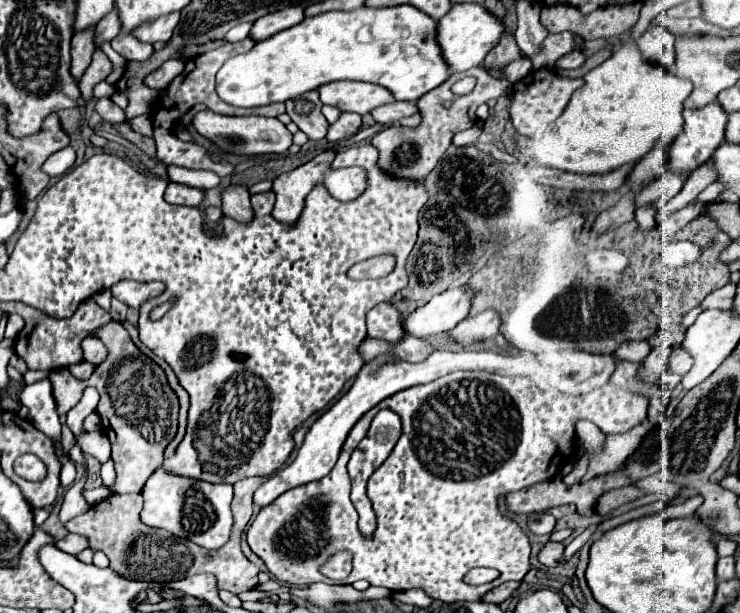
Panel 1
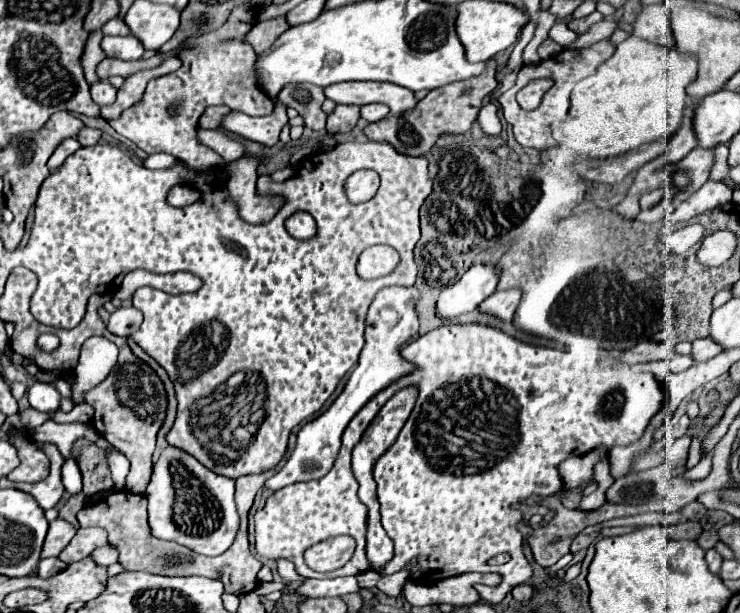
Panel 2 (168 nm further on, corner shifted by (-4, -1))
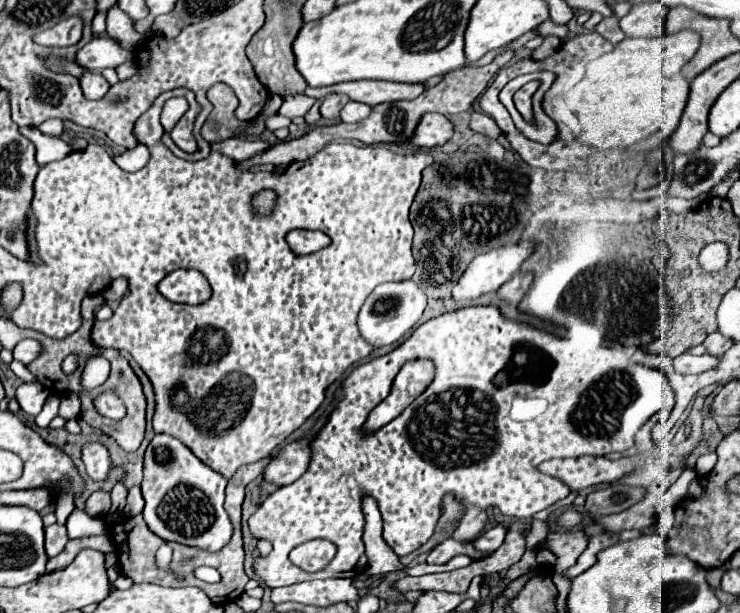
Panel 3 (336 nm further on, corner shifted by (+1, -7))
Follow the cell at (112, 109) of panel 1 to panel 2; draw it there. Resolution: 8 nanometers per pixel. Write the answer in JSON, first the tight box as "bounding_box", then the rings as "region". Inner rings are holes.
{"bounding_box":[92,80,116,106],"region":[[[100,80],[96,84],[92,84],[92,100],[98,106],[110,106],[112,102],[116,102],[116,88],[108,84],[108,80]]]}

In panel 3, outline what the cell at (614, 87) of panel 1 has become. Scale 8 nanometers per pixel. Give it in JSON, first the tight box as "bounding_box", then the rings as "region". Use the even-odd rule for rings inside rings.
{"bounding_box":[565,30,699,150],"region":[[[683,30],[657,38],[625,38],[613,52],[587,64],[583,80],[567,92],[565,102],[579,120],[577,140],[599,150],[627,148],[667,126],[667,136],[679,126],[689,98],[683,66],[695,56],[699,34]]]}

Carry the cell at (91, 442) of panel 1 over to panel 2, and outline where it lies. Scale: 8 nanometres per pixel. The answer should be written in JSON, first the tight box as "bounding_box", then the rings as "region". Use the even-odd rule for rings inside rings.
{"bounding_box":[106,446,130,490],"region":[[[110,446],[106,450],[106,458],[108,458],[108,468],[112,472],[112,480],[114,480],[114,490],[124,490],[124,478],[128,474],[130,462],[128,458],[124,458],[124,454],[120,450],[116,450],[114,446]]]}

